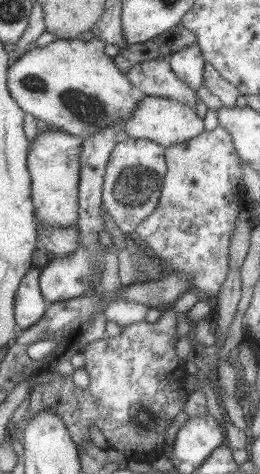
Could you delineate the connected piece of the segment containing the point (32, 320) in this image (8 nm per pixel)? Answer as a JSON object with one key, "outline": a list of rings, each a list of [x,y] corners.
{"outline":[[[35,266],[27,273],[17,297],[17,322],[22,332],[35,325],[43,315],[49,303],[43,298],[42,286],[39,285],[41,270]]]}

